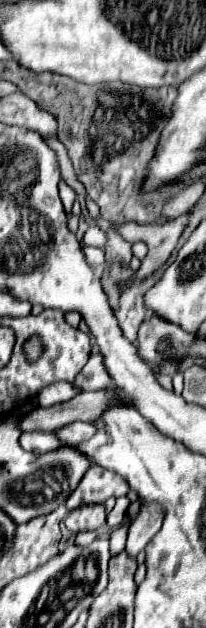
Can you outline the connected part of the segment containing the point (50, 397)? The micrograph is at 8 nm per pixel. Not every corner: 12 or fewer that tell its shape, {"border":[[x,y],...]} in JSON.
{"border":[[55,382],[41,390],[37,404],[41,408],[67,402],[77,396],[71,382]]}

